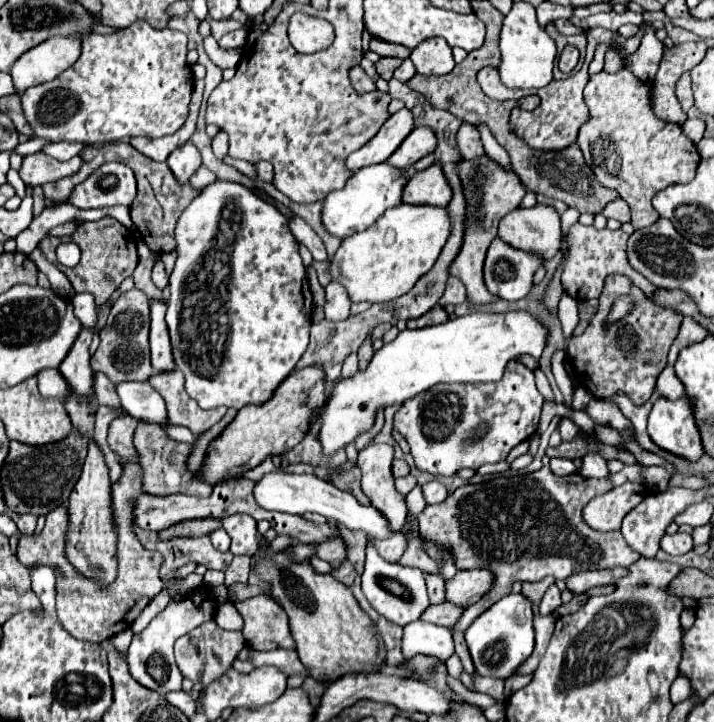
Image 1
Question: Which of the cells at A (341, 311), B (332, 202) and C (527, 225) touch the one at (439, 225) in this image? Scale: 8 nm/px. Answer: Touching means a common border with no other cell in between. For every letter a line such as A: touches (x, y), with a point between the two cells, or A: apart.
A: touches (344, 288)
B: touches (372, 223)
C: apart

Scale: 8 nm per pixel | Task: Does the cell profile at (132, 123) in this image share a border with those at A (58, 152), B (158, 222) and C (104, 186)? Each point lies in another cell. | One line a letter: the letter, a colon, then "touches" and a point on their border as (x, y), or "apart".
A: touches (67, 142)
B: touches (113, 142)
C: apart

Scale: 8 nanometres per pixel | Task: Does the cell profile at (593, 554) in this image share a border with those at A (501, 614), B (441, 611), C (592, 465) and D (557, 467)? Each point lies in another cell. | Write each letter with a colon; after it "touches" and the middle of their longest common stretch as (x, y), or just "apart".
A: touches (485, 610)
B: touches (458, 618)
C: touches (591, 477)
D: touches (558, 474)

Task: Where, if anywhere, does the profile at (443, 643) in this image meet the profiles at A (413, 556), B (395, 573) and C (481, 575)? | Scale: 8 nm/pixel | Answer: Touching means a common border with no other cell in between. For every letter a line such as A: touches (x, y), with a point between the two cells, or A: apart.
A: apart
B: touches (411, 622)
C: apart

